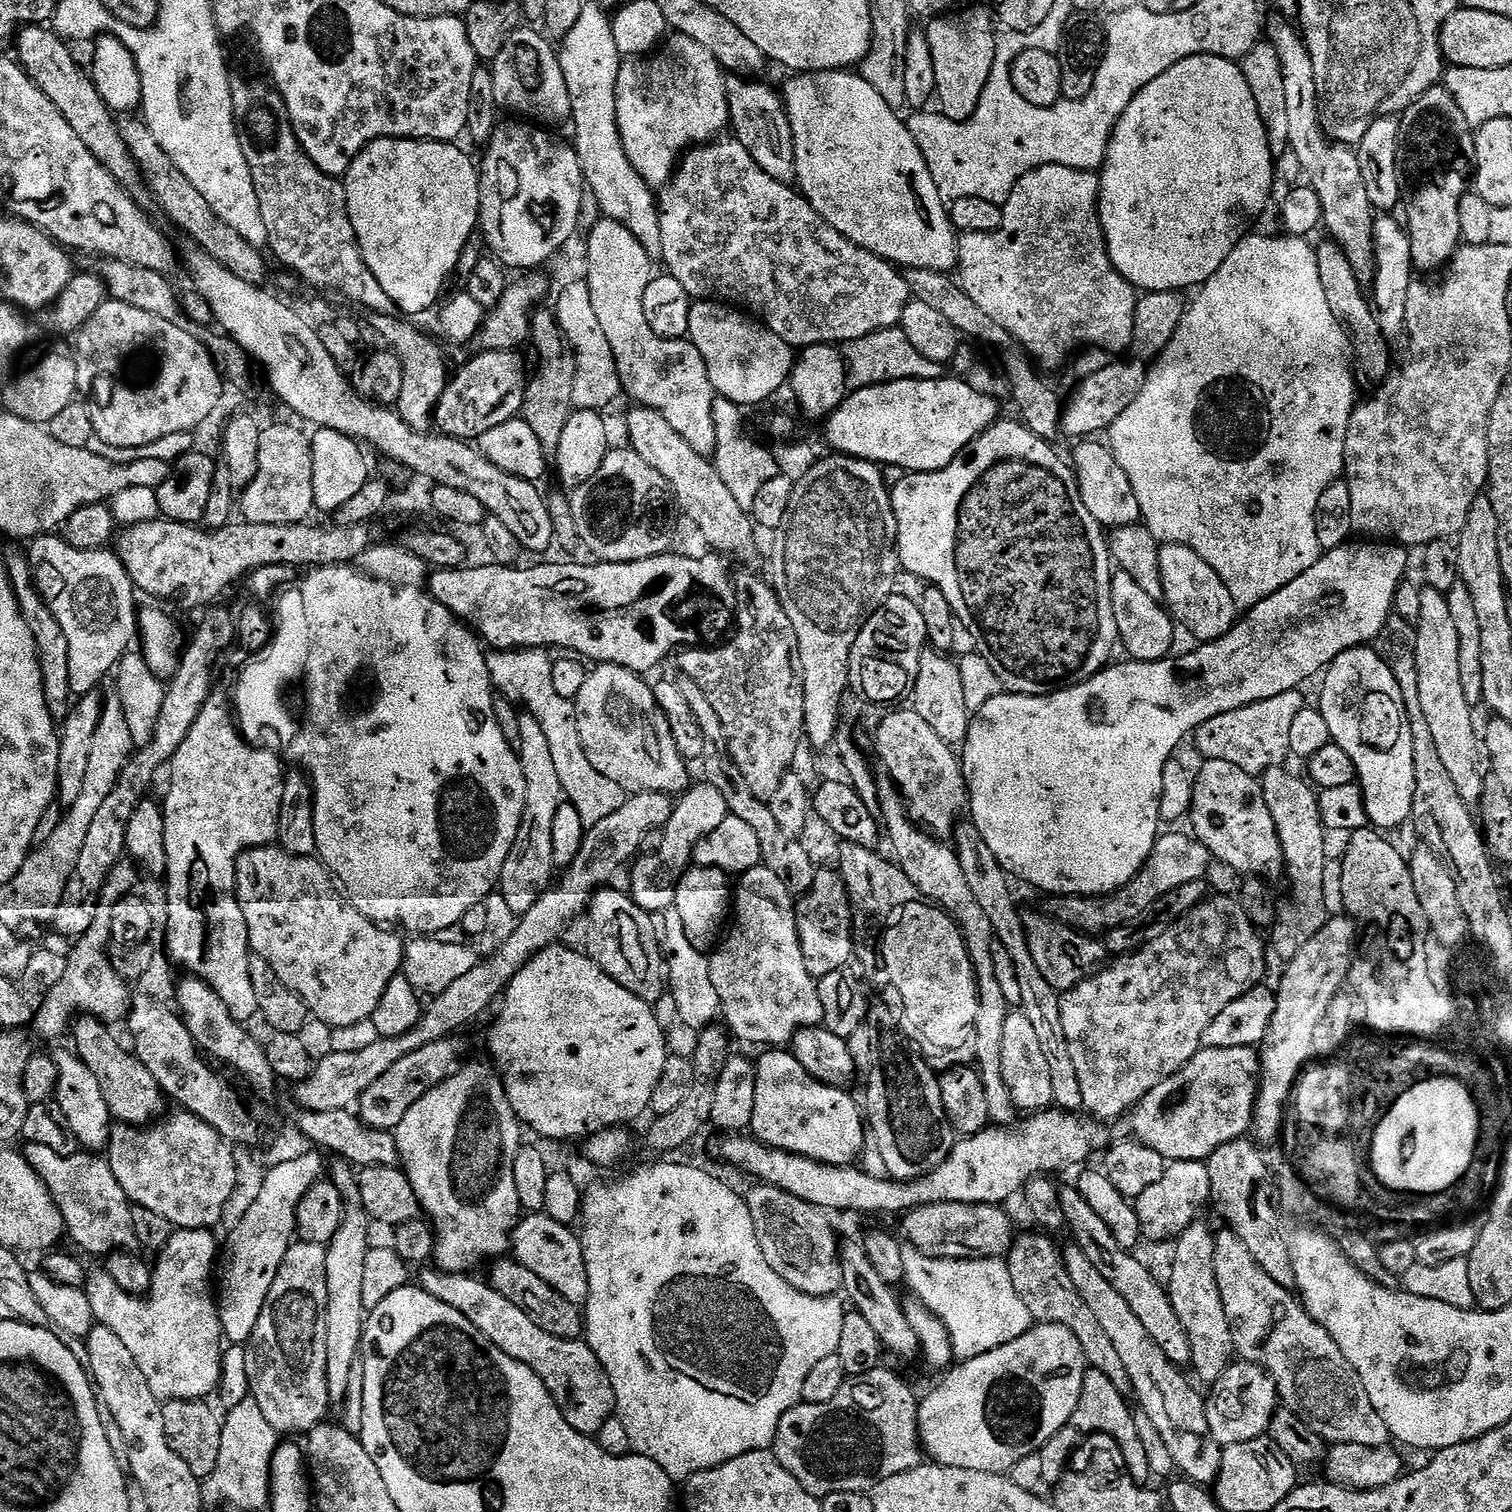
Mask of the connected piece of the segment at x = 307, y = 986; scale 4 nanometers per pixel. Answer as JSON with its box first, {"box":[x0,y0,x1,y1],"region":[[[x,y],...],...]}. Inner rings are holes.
{"box":[236,846,406,1029],"region":[[[279,846],[250,848],[236,857],[236,897],[242,906],[242,918],[246,918],[249,949],[266,958],[270,970],[274,970],[284,985],[302,998],[309,1013],[328,1024],[329,1029],[372,1019],[378,1002],[382,1002],[382,994],[386,994],[386,986],[401,975],[406,943],[399,931],[367,920],[338,888],[336,893],[335,887],[332,873],[319,859],[295,856]]]}

